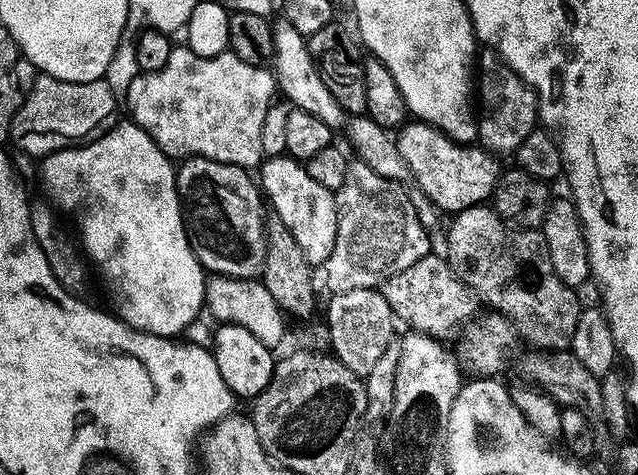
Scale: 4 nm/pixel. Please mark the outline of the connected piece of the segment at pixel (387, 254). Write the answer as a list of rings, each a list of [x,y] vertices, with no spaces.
[[[361,161],[349,162],[346,185],[335,192],[338,233],[334,241],[334,253],[322,265],[328,274],[333,292],[379,288],[384,280],[402,269],[410,269],[414,261],[429,254],[429,228],[419,219],[412,199],[396,199],[397,184],[379,176]]]

